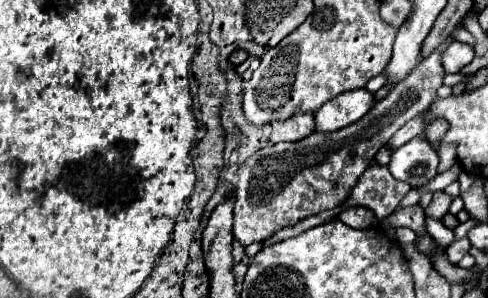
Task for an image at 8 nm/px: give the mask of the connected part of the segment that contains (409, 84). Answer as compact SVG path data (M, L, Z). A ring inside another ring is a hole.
M448 37L448 41L444 45L440 45L430 57L422 59L420 65L414 69L414 73L408 75L400 85L392 87L390 93L372 107L372 111L368 111L360 121L356 121L356 125L348 125L348 129L338 129L336 133L314 131L312 135L308 135L296 143L266 145L264 149L260 149L252 157L248 157L244 161L244 165L240 165L238 181L236 181L236 207L234 207L234 237L236 237L236 241L240 241L246 247L254 241L268 239L278 229L294 225L294 223L302 221L304 217L338 207L340 201L344 201L348 197L348 193L356 185L358 177L368 169L368 165L372 163L378 149L384 147L386 141L406 121L424 113L428 109L428 105L436 99L436 89L442 85L442 77L444 77L440 53L444 47L448 47L450 41L454 41L454 39Z

